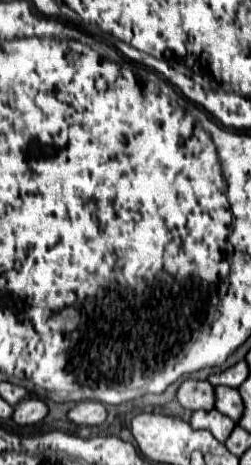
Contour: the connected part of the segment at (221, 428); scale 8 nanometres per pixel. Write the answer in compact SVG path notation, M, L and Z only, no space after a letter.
M213 409L213 411L195 411L191 415L191 427L207 429L207 431L211 431L215 435L215 439L219 443L225 443L225 439L233 431L235 423L227 415L223 415L217 409Z

